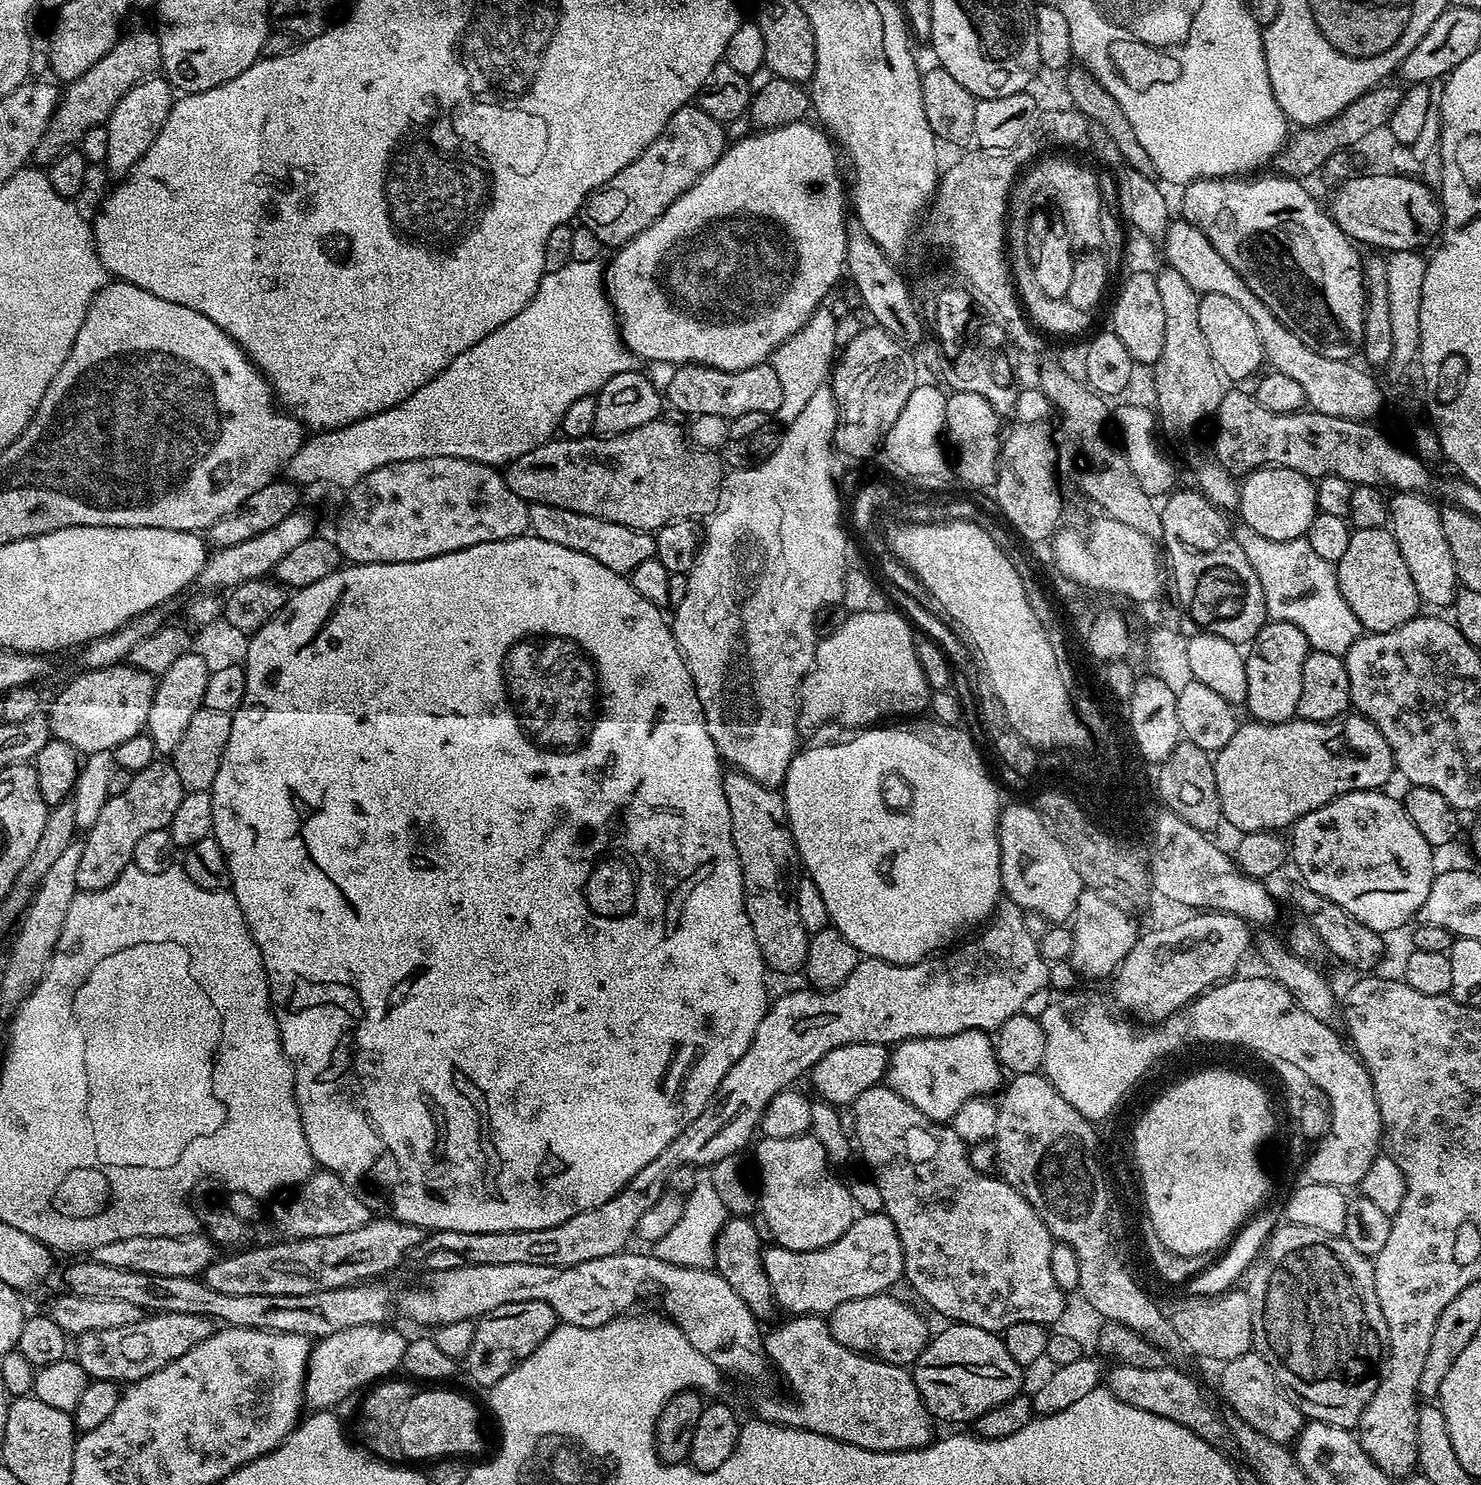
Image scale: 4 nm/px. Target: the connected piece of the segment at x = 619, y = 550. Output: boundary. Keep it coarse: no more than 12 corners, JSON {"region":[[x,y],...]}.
{"region":[[529,503],[542,542],[630,574],[656,554],[653,533]]}

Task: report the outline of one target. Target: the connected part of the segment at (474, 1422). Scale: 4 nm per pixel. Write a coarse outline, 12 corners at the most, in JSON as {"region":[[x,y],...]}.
{"region":[[413,1391],[401,1457],[439,1462],[484,1448],[468,1396]]}

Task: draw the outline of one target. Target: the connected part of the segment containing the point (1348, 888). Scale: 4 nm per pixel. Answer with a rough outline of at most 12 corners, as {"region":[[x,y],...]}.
{"region":[[1384,790],[1290,828],[1309,892],[1381,934],[1419,917],[1438,871]]}

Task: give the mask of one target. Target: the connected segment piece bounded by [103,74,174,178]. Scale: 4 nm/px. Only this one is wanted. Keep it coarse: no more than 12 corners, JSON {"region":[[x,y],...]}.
{"region":[[149,76],[114,106],[103,167],[116,178],[150,150],[174,89]]}

